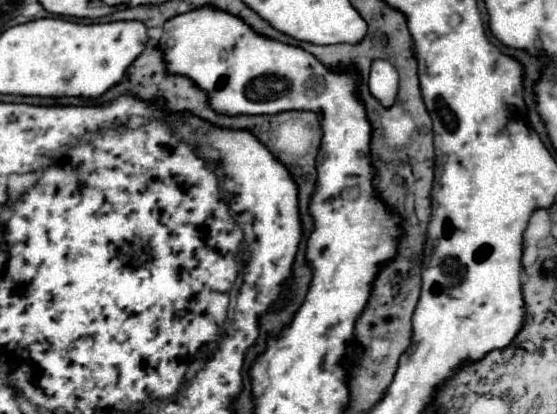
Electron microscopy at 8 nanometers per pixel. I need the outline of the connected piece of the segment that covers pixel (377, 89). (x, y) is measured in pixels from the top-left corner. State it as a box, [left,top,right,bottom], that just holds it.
[368,59,398,107]

